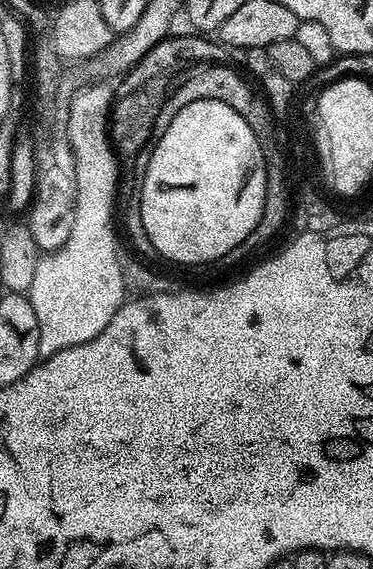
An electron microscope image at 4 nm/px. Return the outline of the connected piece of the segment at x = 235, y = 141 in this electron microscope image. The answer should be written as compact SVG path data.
M195 100L195 104L179 108L175 120L156 135L148 156L147 176L143 176L143 188L139 191L139 213L150 244L163 257L173 262L220 263L221 258L243 244L259 224L265 194L264 156L252 130L252 121L235 112L235 108L219 104L219 100Z

